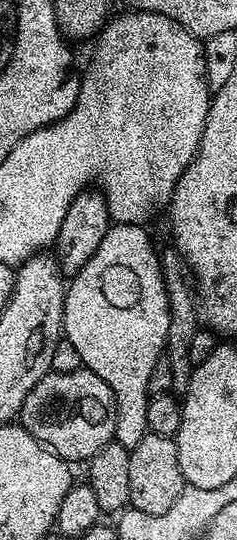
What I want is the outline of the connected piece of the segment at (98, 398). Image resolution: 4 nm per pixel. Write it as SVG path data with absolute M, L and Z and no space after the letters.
M85 369L72 373L51 371L24 397L20 425L36 441L43 443L67 461L89 461L96 452L107 447L114 439L118 410L112 389L100 377Z

